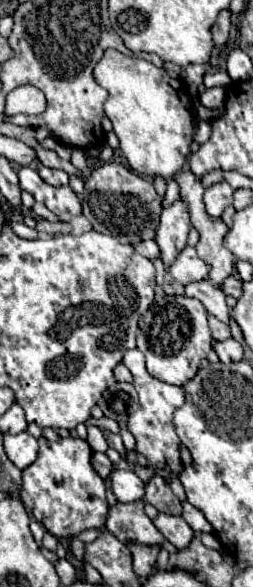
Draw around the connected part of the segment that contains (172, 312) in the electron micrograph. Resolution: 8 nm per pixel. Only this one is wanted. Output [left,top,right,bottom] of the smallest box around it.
[138,296,212,386]

